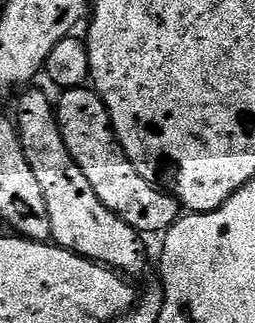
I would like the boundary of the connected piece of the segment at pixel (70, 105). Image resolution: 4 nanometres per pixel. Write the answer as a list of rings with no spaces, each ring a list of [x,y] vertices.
[[[77,86],[74,90],[64,90],[57,98],[57,121],[59,131],[65,140],[65,148],[69,156],[85,172],[85,180],[97,192],[97,200],[109,208],[109,212],[116,214],[125,224],[129,224],[140,235],[162,235],[173,223],[181,217],[181,207],[174,193],[158,190],[152,179],[141,176],[137,168],[125,156],[121,144],[115,135],[109,112],[96,94],[94,89],[87,86]]]

